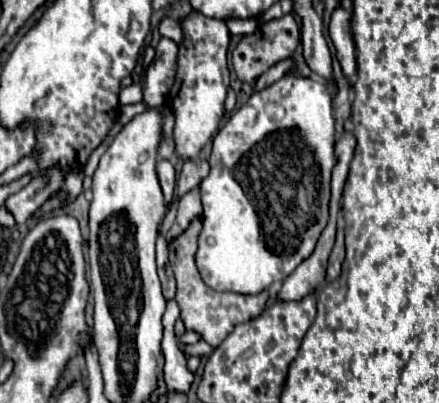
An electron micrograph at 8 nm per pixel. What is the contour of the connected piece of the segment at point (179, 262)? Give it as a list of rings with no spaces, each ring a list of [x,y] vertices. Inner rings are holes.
[[[195,218],[189,228],[171,240],[169,244],[169,262],[177,280],[177,294],[175,300],[179,304],[181,310],[181,320],[185,324],[187,330],[195,330],[201,334],[201,338],[211,344],[213,348],[219,346],[227,334],[241,322],[247,322],[251,318],[257,318],[267,304],[269,298],[269,290],[265,290],[263,294],[235,294],[235,292],[217,292],[211,290],[199,276],[199,270],[195,266],[195,252],[197,252],[197,238],[201,232],[201,218]]]

